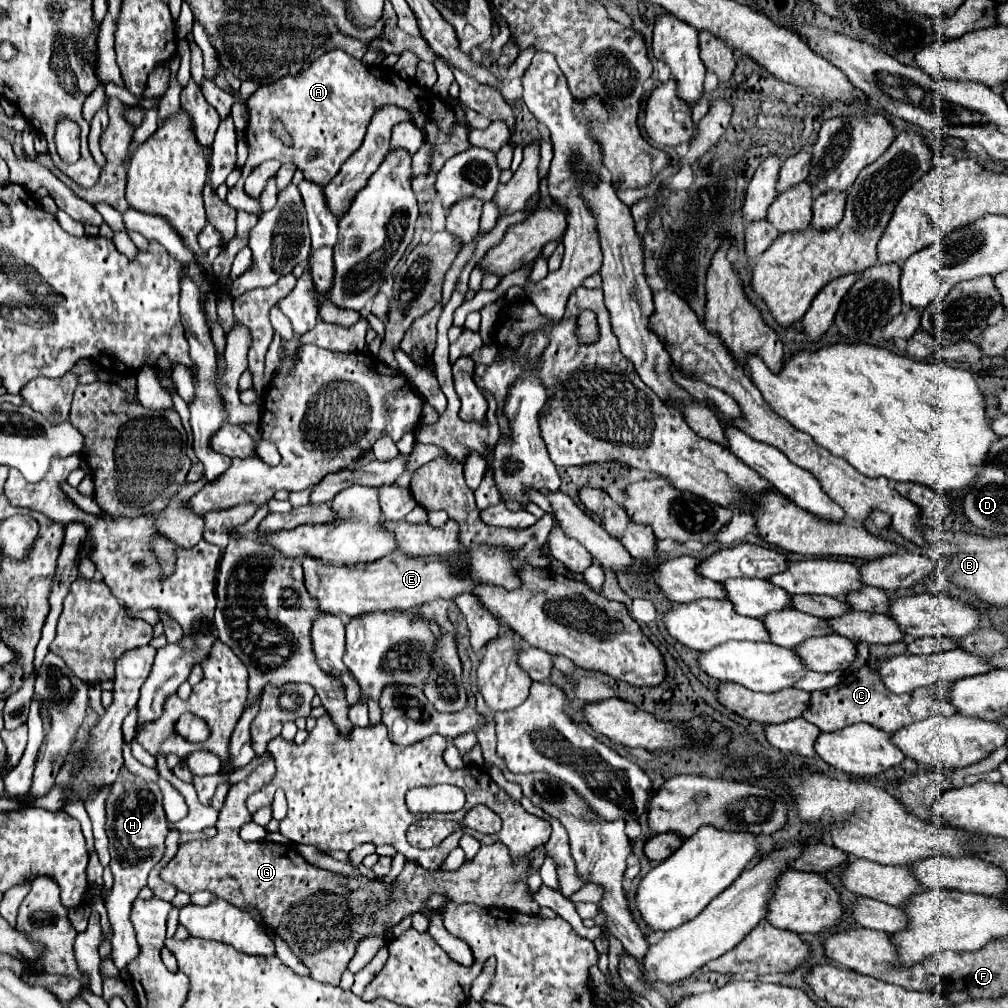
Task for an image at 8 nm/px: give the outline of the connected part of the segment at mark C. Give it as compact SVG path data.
M865 666L853 674L847 674L845 682L841 682L839 686L811 692L809 708L803 712L803 718L815 724L821 732L835 732L857 722L867 722L883 732L897 732L899 728L925 720L927 716L935 716L935 714L953 716L955 708L947 700L941 700L941 692L943 694L947 692L945 688L949 686L935 684L929 688L917 688L907 694L893 694L881 684L881 680L875 676L871 666Z

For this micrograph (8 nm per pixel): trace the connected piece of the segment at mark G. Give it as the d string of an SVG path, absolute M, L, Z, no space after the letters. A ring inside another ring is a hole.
M271 760L259 764L243 782L237 782L231 786L225 806L221 808L221 816L219 816L219 832L215 838L211 840L193 840L187 844L179 846L177 856L165 866L163 870L163 880L173 884L177 890L193 894L199 890L209 890L215 896L227 900L229 904L247 910L257 922L261 922L263 926L267 926L269 930L273 930L277 936L281 936L289 948L303 960L303 964L311 970L311 978L325 982L325 984L333 984L339 986L341 974L345 972L349 960L355 954L355 946L361 938L373 936L373 934L385 934L391 926L399 924L405 916L413 914L413 912L421 912L427 918L431 918L435 912L443 912L433 910L427 906L429 896L433 894L443 894L447 896L447 902L455 902L455 904L467 904L473 902L477 906L485 906L485 908L507 908L507 910L517 910L523 914L539 914L539 906L537 902L533 902L533 896L527 892L527 882L525 882L525 874L529 868L529 860L521 858L513 864L513 860L509 858L509 850L505 844L497 842L491 846L481 846L479 854L475 856L473 862L465 862L459 870L455 872L443 872L443 870L428 871L415 862L408 861L407 870L402 870L397 877L397 882L393 888L387 888L381 880L367 880L365 876L359 878L345 878L345 876L337 876L329 870L317 868L313 864L309 864L303 856L299 856L293 848L283 846L283 844L273 844L273 842L245 842L239 838L239 831L245 822L251 820L251 812L245 806L245 800L251 792L261 790L269 778L275 774L275 764ZM305 904L305 910L295 910L295 906Z

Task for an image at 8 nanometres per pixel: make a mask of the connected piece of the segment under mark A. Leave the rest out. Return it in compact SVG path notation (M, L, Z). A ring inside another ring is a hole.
M333 50L317 58L307 70L299 72L297 76L285 76L269 86L259 86L247 100L247 128L245 128L245 142L249 148L249 158L245 162L241 180L235 188L227 194L227 204L235 210L245 212L259 212L259 202L245 194L243 184L245 178L265 160L279 160L281 164L299 164L297 166L303 174L311 176L315 184L329 184L329 180L339 172L343 162L363 144L369 120L377 110L383 106L397 106L405 108L411 114L411 122L423 132L425 142L433 146L431 150L431 172L439 172L445 160L451 156L465 152L471 148L469 144L469 130L457 124L455 110L437 94L433 94L433 108L431 108L431 94L423 88L417 88L411 80L401 80L393 68L379 68L379 66L365 66L357 58L349 56L347 52ZM275 120L281 120L293 138L293 146L287 148L271 134L271 126Z

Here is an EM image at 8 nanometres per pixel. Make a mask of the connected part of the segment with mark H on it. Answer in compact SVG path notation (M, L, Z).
M121 766L121 772L117 780L111 784L111 794L105 800L105 832L109 838L109 854L111 854L111 872L115 878L113 890L105 900L105 908L109 914L109 922L113 928L113 940L111 940L111 958L115 966L121 970L125 968L137 954L137 938L133 924L129 920L133 900L137 898L139 890L147 886L147 876L151 868L161 860L165 850L165 838L167 838L167 818L161 806L161 790L155 782L147 782L127 770L127 766Z

